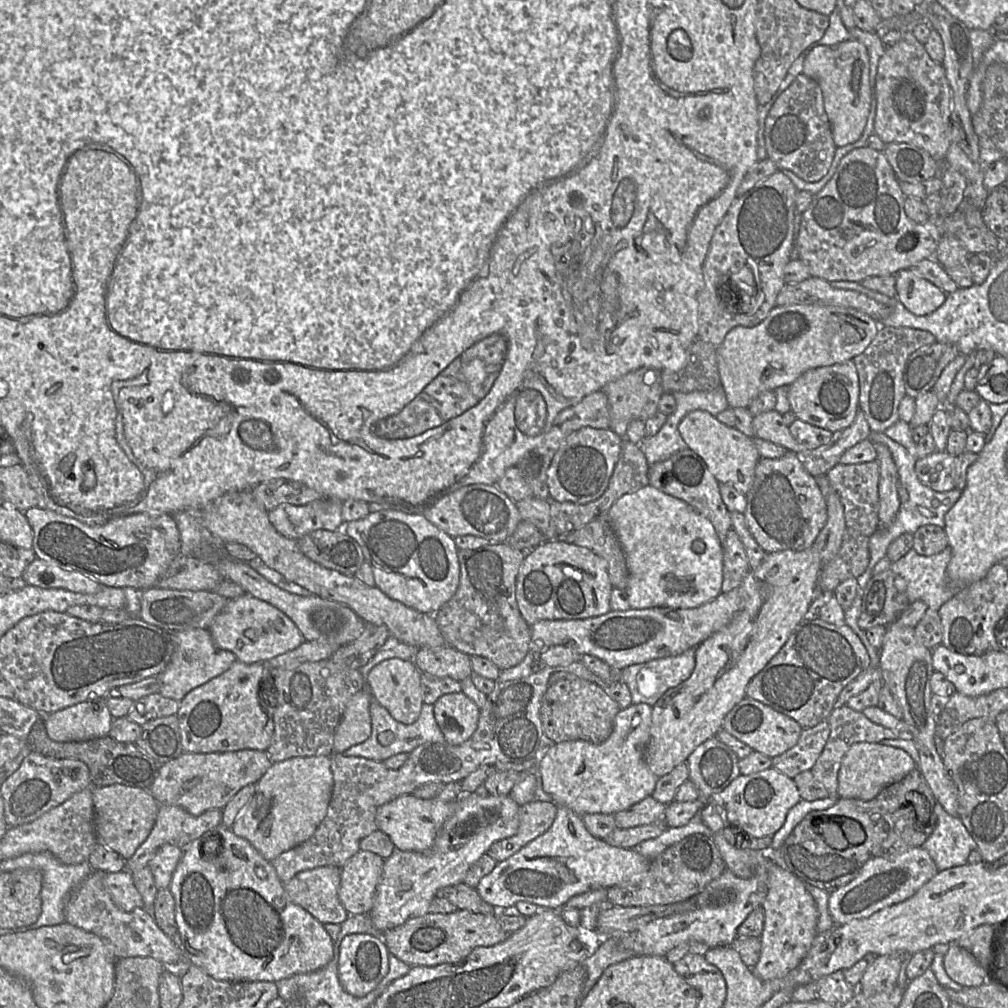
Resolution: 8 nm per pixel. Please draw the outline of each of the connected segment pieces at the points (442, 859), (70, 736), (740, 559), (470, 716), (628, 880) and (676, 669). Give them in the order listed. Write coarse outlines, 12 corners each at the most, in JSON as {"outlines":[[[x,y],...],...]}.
{"outlines":[[[462,793],[430,850],[385,859],[368,913],[385,933],[430,913],[493,843],[517,833],[509,795]],[[106,698],[49,714],[54,741],[107,736],[113,719]],[[731,529],[723,544],[722,592],[741,586],[750,571],[745,547]],[[463,692],[433,707],[449,744],[477,729],[481,709]],[[558,806],[475,888],[494,907],[559,908],[636,883],[650,863]],[[695,648],[620,672],[634,704],[653,706],[695,668]]]}

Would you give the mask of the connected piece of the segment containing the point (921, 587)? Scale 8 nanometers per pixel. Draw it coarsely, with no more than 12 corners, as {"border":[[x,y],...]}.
{"border":[[950,546],[932,556],[912,548],[892,563],[910,604],[938,611],[961,589],[947,576]]}

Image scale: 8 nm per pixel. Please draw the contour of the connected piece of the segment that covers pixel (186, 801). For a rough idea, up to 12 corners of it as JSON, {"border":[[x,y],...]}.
{"border":[[266,751],[184,752],[148,789],[197,816],[272,764]]}

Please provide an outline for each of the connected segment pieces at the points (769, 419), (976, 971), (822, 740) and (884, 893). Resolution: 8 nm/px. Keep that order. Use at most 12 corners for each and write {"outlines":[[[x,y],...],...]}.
{"outlines":[[[775,409],[753,418],[754,436],[801,455],[783,415]],[[957,943],[944,955],[948,976],[964,988],[988,981],[986,970]],[[828,720],[803,729],[798,743],[772,758],[790,778],[811,771],[830,735]],[[923,847],[872,858],[830,893],[836,925],[907,900],[937,873]]]}

